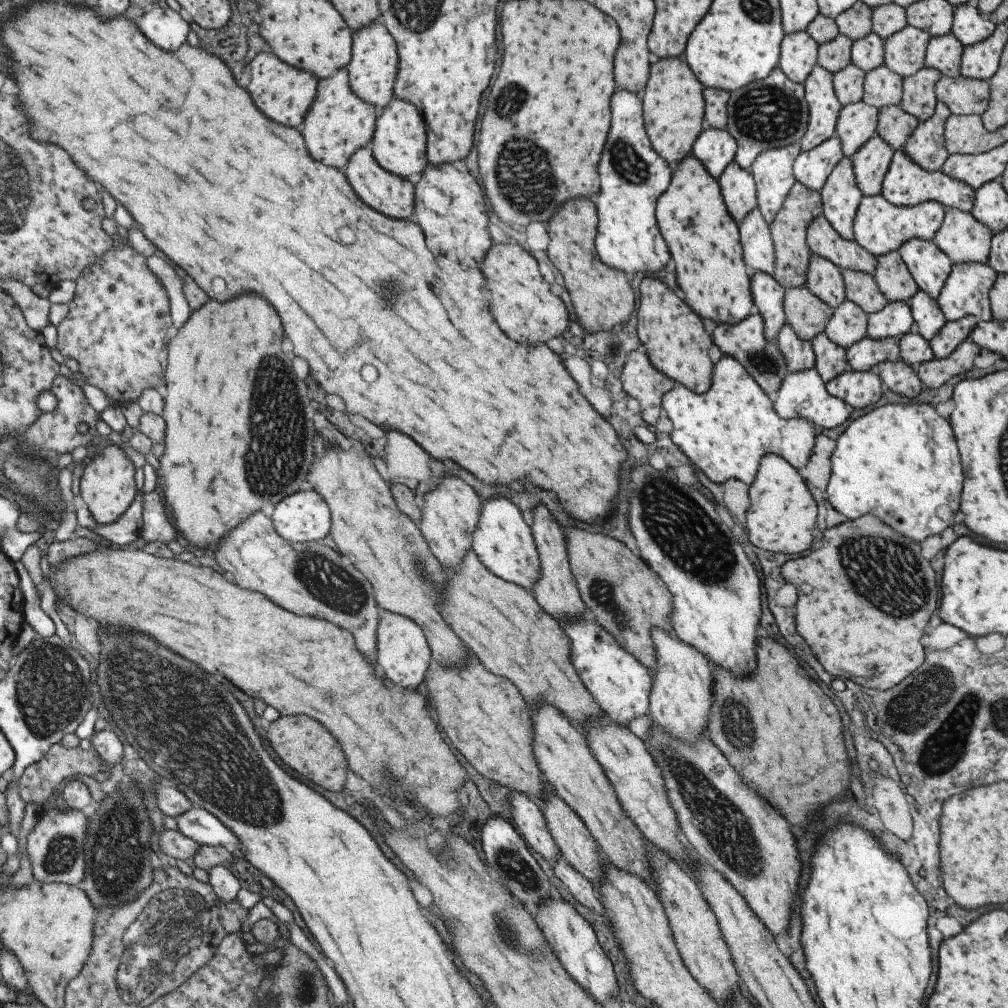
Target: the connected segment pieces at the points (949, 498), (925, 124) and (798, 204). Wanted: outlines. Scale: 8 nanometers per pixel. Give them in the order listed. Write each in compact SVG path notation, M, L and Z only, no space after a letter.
M885 404L857 416L847 428L834 440L835 446L830 456L830 469L825 494L827 494L827 503L829 503L839 514L843 514L846 519L853 520L857 517L870 514L881 519L885 524L895 528L899 534L909 536L915 542L921 542L928 536L943 532L945 528L951 527L953 523L953 514L958 510L959 495L962 489L963 473L960 465L960 454L953 438L953 431L949 426L949 421L944 420L935 413L935 409L928 404L909 405L909 404Z
M937 101L931 118L918 122L902 147L903 154L927 172L940 171L949 156L943 140L944 123L949 116L947 106Z
M794 182L773 222L768 226L774 245L772 278L785 290L805 284L810 252L806 244L806 229L815 218L822 215L820 192L809 190L803 184Z

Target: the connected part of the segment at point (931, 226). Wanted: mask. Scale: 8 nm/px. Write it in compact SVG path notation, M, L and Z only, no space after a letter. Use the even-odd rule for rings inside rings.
M862 196L855 216L853 216L852 234L854 242L867 250L869 254L883 256L887 252L898 251L899 246L907 240L932 241L935 232L943 221L945 209L939 202L923 202L916 206L893 206L883 196Z

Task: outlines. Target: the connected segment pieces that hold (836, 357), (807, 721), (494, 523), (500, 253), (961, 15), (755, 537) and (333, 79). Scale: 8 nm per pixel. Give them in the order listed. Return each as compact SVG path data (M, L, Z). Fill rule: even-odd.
M824 332L817 334L810 343L815 359L814 369L824 383L850 369L845 349L833 344Z
M757 640L755 654L757 668L753 674L743 678L733 678L729 672L713 666L714 686L706 726L707 737L749 788L755 788L755 792L759 792L759 796L763 796L773 808L781 810L785 820L805 828L815 810L833 800L841 800L849 788L849 760L841 738L839 714L831 700L783 646L771 640Z
M495 496L489 500L480 500L479 520L471 534L471 550L479 558L479 562L494 576L517 584L531 591L531 586L539 580L539 560L529 526L523 521L519 510L505 496Z
M515 242L492 243L479 268L489 286L491 314L495 316L499 328L503 328L503 332L507 332L511 340L519 344L525 342L543 344L549 338L561 336L563 332L567 333L568 320L572 316L567 314L563 302L549 292L547 282L541 280L537 262L521 246Z
M960 5L952 11L950 33L959 40L962 47L986 40L994 32L994 25L988 16L981 16L976 8Z
M775 453L763 455L748 486L748 501L743 526L753 546L783 554L801 554L809 550L815 528L815 500L793 465Z
M343 66L335 70L331 76L323 80L317 79L315 98L307 108L301 124L303 126L301 136L305 140L305 148L309 156L333 168L343 168L357 148L369 145L377 116L375 107L355 96L349 87L348 80L347 70Z

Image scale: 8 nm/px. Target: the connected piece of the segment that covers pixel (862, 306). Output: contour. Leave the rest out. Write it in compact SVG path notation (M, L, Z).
M843 269L840 272L847 301L855 304L863 313L879 312L887 304L871 275Z

